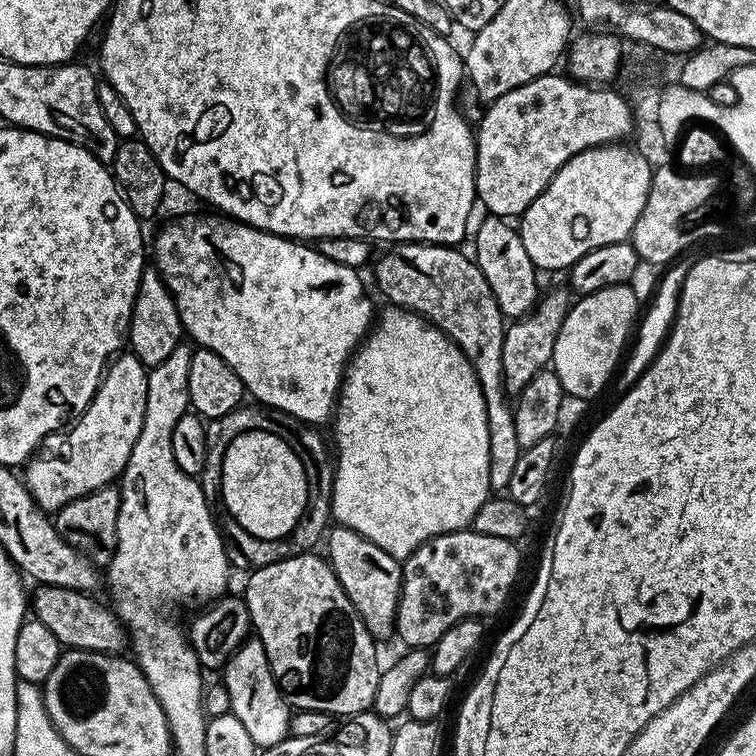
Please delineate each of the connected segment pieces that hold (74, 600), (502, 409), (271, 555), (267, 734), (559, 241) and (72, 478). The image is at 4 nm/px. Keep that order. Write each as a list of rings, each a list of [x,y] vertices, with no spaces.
[[[39,585],[30,596],[30,612],[42,626],[46,626],[58,638],[65,649],[81,648],[95,652],[123,653],[126,648],[126,629],[115,611],[107,603],[99,604],[86,592],[75,592],[62,586]]]
[[[396,242],[389,252],[384,252],[375,261],[376,284],[382,295],[388,299],[389,305],[405,308],[408,312],[417,312],[423,320],[427,320],[438,330],[442,330],[466,354],[470,366],[474,366],[474,374],[482,386],[482,398],[486,402],[486,426],[490,430],[490,486],[492,492],[503,493],[514,474],[514,466],[518,466],[521,454],[518,442],[518,430],[514,430],[514,408],[510,397],[504,391],[502,378],[502,338],[506,327],[506,317],[498,306],[482,270],[476,265],[475,259],[456,252],[455,247],[442,244],[418,244],[415,242]]]
[[[292,422],[289,423],[289,425],[288,432],[286,431],[287,439],[298,449],[300,459],[304,461],[304,469],[306,470],[306,478],[308,479],[308,505],[304,511],[304,517],[298,522],[298,526],[283,540],[253,540],[251,534],[246,530],[242,530],[242,526],[238,526],[236,520],[228,518],[225,519],[225,524],[222,524],[227,539],[231,541],[231,543],[232,540],[236,543],[237,550],[249,560],[249,565],[251,565],[252,568],[270,566],[279,560],[285,560],[291,556],[300,556],[304,552],[313,551],[313,549],[317,547],[315,544],[318,543],[319,540],[321,543],[322,537],[325,535],[326,529],[330,524],[334,468],[330,463],[329,449],[327,452],[327,450],[324,449],[323,442],[315,440],[315,438],[308,433],[311,432],[309,425],[303,422]]]
[[[255,638],[245,640],[224,665],[222,675],[226,694],[230,694],[231,715],[236,716],[238,722],[242,722],[242,726],[246,726],[257,749],[267,750],[288,739],[293,713],[283,692],[276,684],[260,640]]]
[[[627,143],[599,144],[570,158],[550,178],[546,190],[518,217],[518,231],[530,262],[541,273],[571,269],[582,254],[627,241],[634,222],[646,206],[652,170],[635,147]]]
[[[117,355],[109,363],[88,409],[67,430],[44,439],[29,456],[22,468],[22,479],[41,510],[55,514],[62,506],[119,481],[142,430],[148,373],[149,369],[137,356]]]

